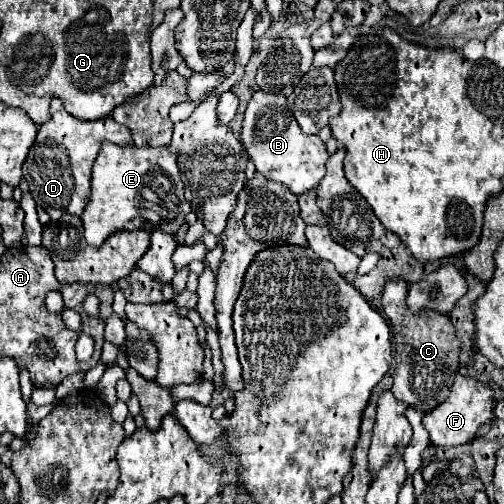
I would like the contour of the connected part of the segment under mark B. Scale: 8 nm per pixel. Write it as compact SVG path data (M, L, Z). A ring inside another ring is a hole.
M259 90L251 96L245 110L241 140L257 172L269 180L285 184L293 194L311 190L325 176L325 162L329 154L323 140L317 134L307 136L301 132L295 116L287 108L287 100L283 94L269 94Z

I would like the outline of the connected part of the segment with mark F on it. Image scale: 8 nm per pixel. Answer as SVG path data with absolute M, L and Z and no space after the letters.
M457 374L455 384L451 386L449 398L435 406L431 412L423 416L423 426L429 432L429 440L435 448L451 448L457 444L471 442L477 436L479 426L489 422L493 418L493 392L487 388L483 382L471 378L471 376L461 376Z

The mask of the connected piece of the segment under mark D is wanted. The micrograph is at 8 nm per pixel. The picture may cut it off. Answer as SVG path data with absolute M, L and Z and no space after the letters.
M59 98L51 100L51 120L39 126L35 144L31 146L23 164L23 176L29 184L31 196L35 204L51 216L51 220L59 220L63 212L73 212L77 216L83 214L85 206L89 204L91 168L99 146L105 140L127 146L131 144L131 130L115 122L111 116L103 120L81 120L69 114Z

